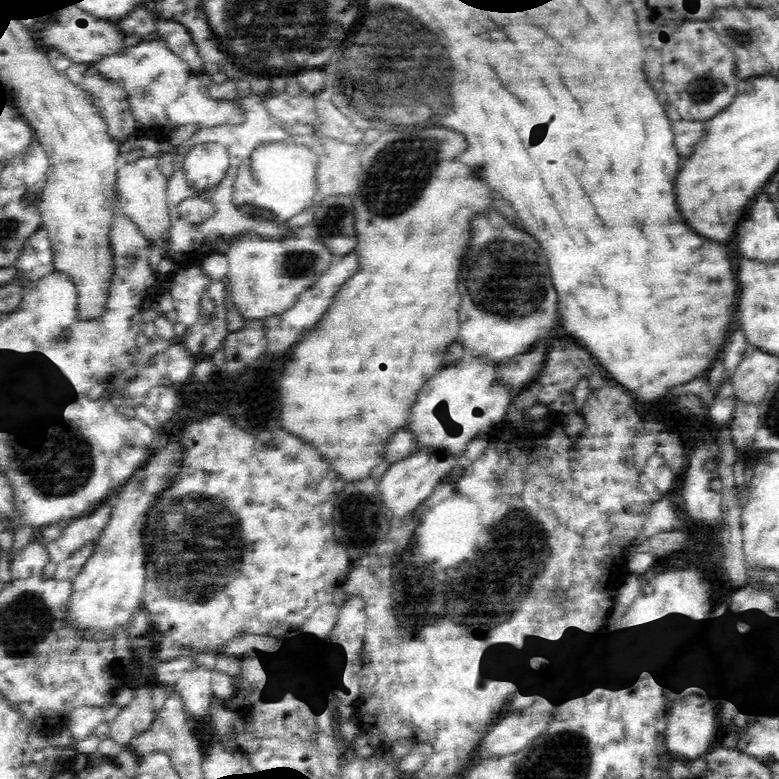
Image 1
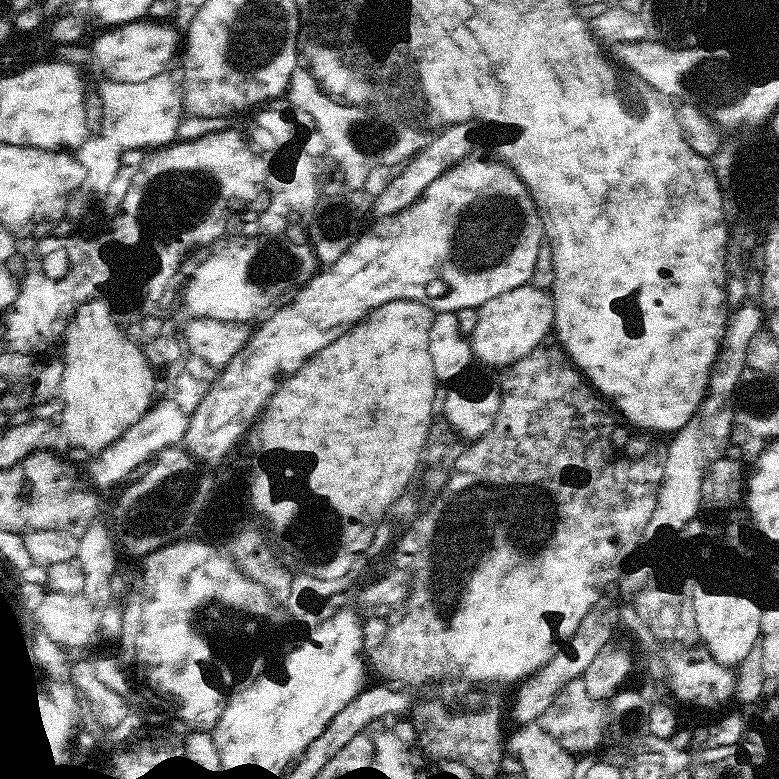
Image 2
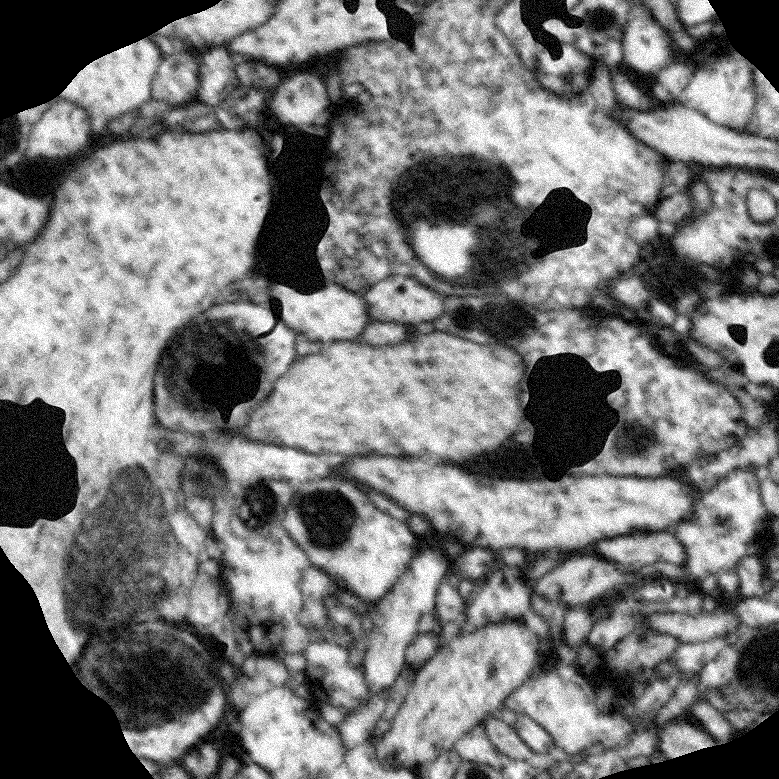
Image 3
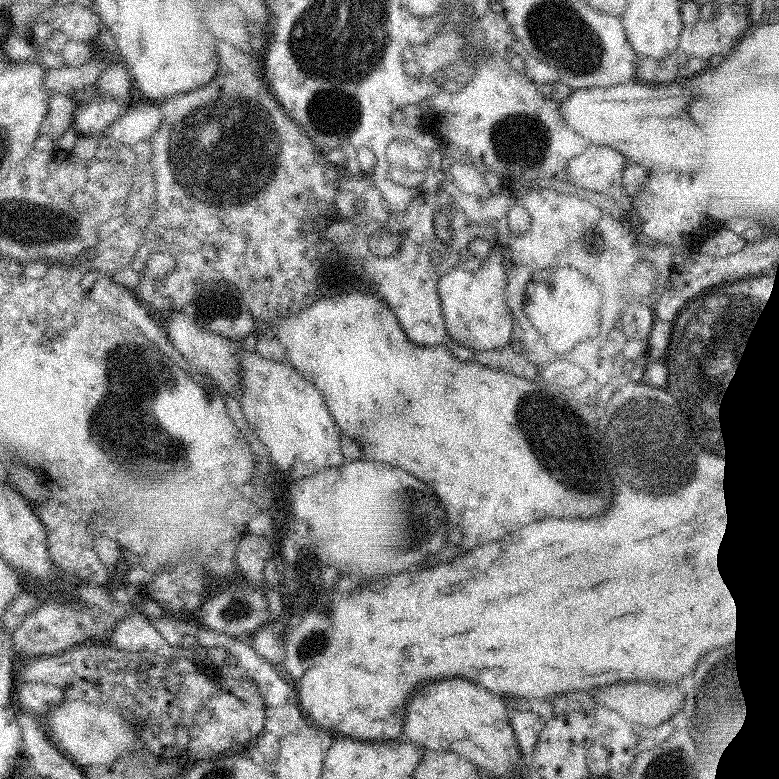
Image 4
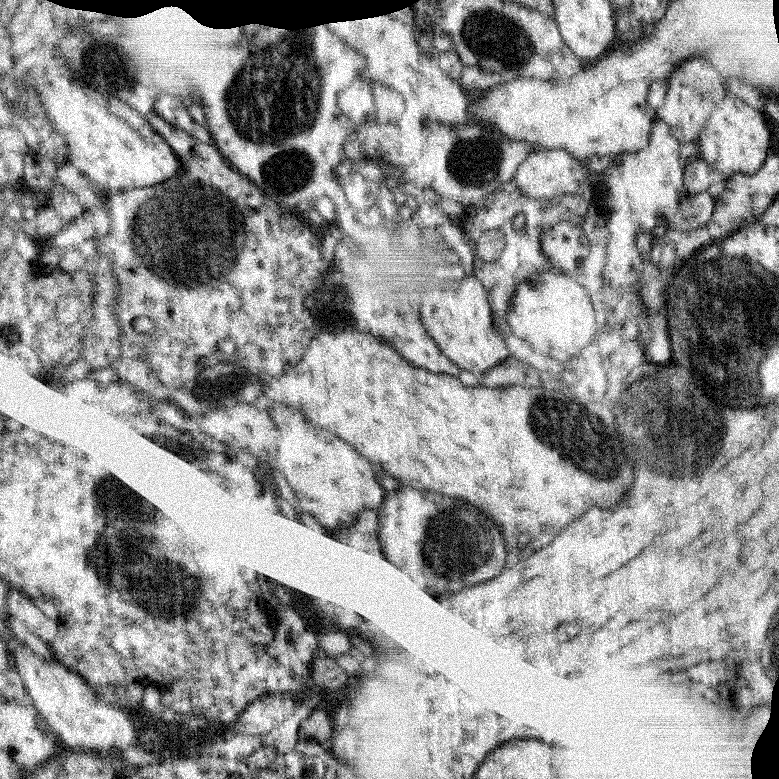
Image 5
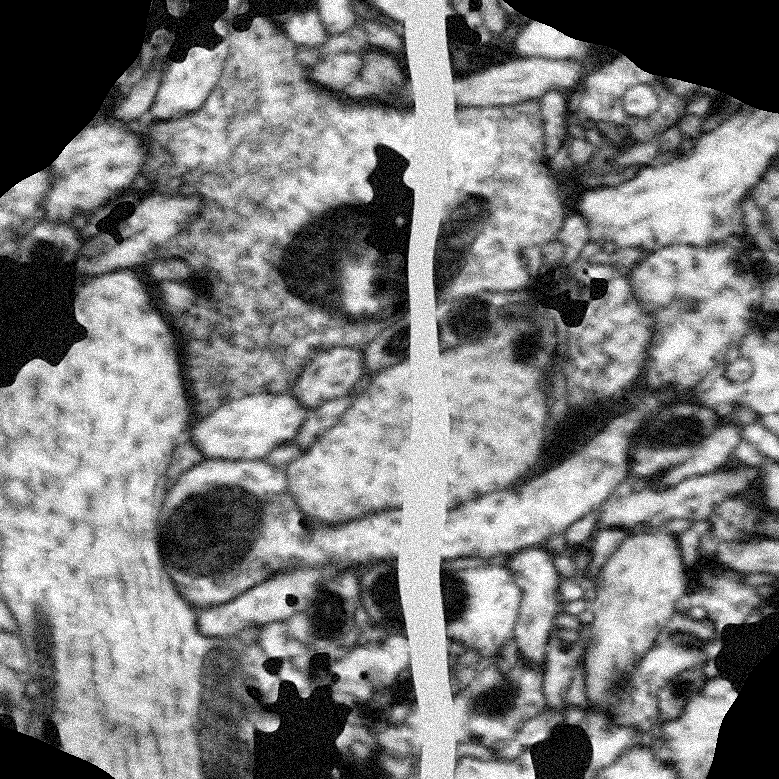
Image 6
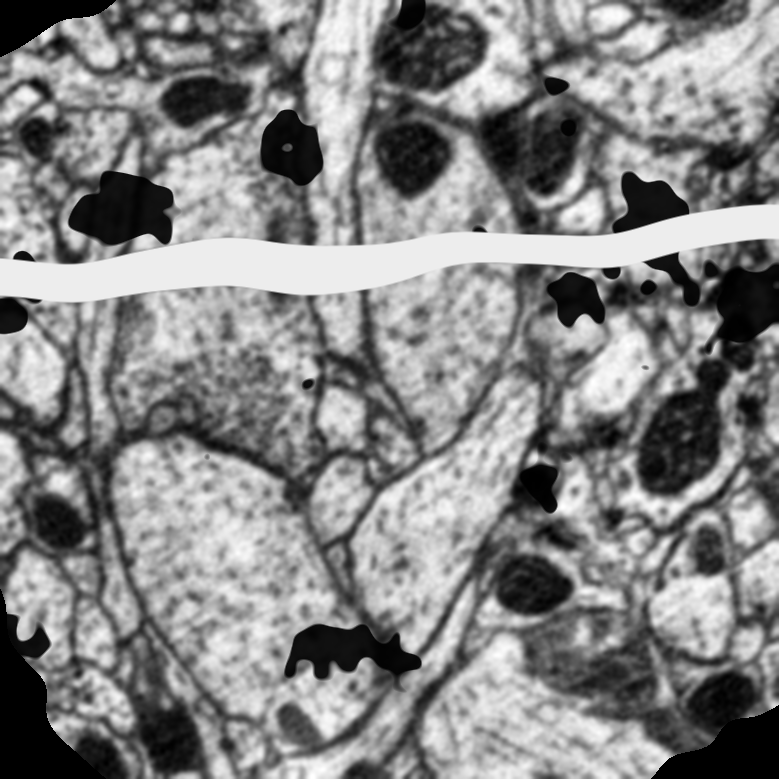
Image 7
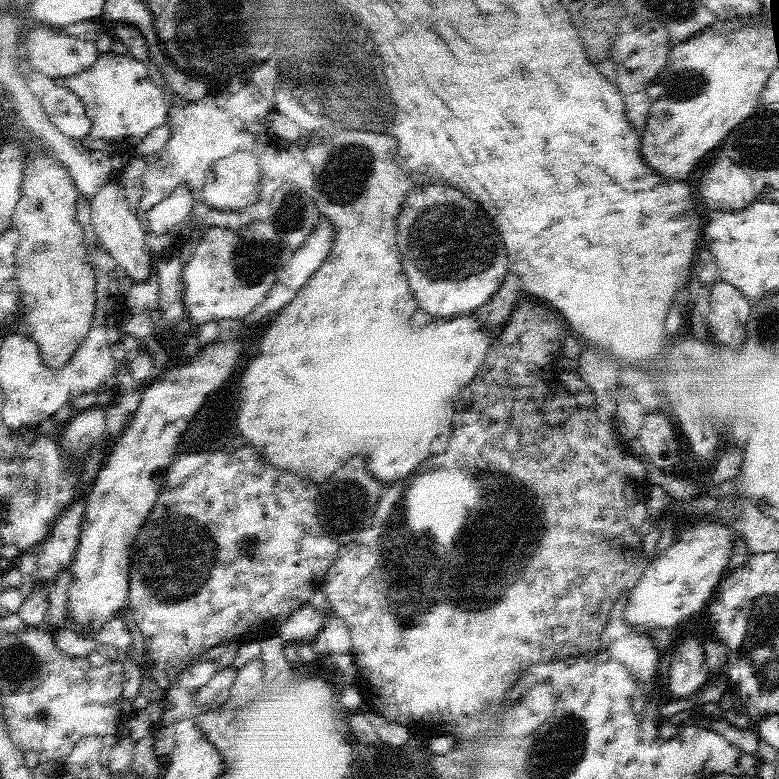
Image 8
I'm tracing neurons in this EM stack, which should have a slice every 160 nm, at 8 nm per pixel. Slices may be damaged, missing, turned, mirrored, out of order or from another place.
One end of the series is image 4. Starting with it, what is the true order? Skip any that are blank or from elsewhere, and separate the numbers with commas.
4, 5, 1, 8, 3, 6, 2, 7

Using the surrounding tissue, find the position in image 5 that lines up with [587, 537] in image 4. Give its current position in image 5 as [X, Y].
[628, 526]

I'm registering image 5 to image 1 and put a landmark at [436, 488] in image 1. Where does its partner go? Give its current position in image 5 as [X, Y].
[258, 470]

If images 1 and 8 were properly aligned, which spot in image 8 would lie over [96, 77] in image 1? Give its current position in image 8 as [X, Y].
[55, 92]

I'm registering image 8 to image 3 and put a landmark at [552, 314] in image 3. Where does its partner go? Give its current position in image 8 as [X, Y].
[330, 552]

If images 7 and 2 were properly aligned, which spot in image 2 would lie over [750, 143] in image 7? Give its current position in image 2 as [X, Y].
[0, 420]

